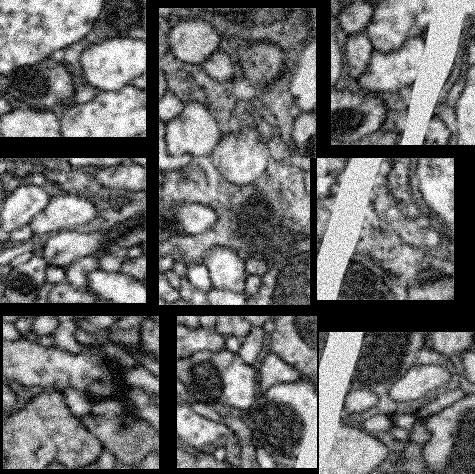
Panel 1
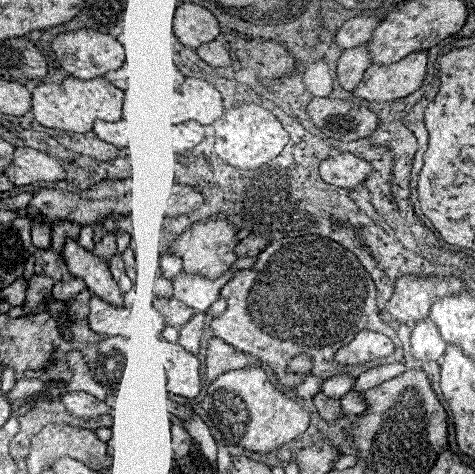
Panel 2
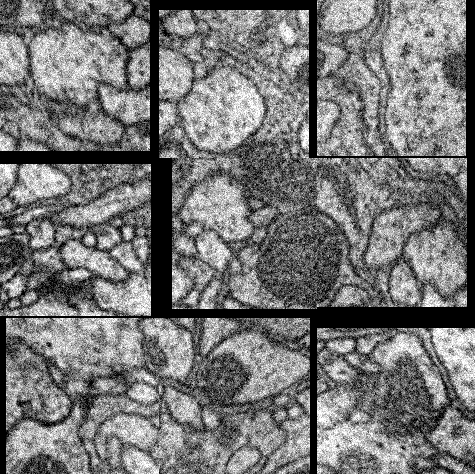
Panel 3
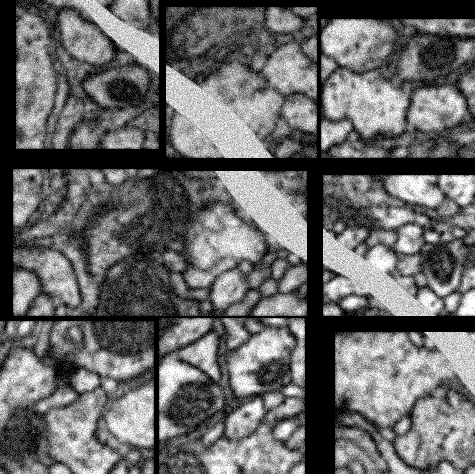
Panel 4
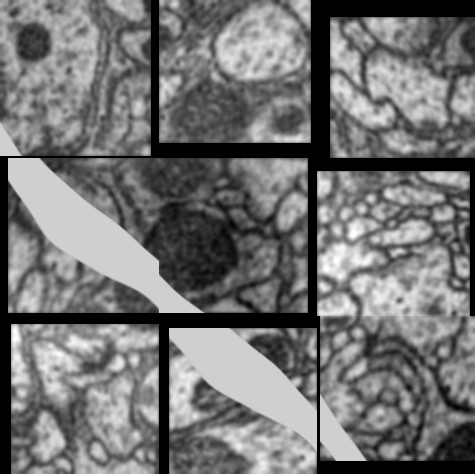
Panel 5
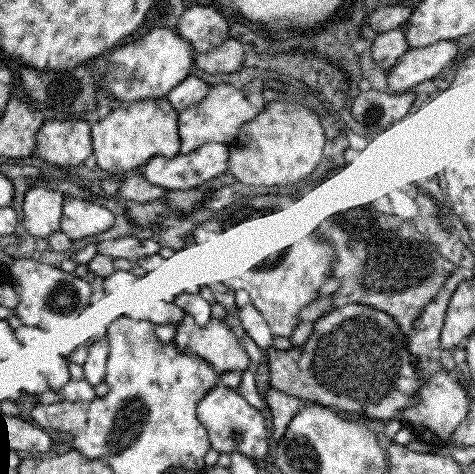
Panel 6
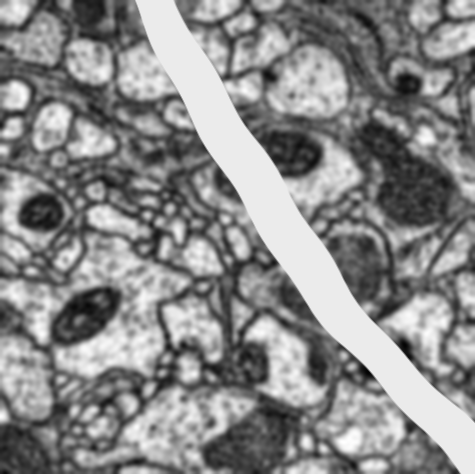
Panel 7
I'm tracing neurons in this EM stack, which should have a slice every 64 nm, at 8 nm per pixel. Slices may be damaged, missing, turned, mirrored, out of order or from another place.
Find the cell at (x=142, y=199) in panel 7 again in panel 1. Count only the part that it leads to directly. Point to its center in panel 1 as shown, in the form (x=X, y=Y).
(x=137, y=267)

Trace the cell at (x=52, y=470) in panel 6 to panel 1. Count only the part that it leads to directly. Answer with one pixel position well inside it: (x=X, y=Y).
(x=43, y=433)

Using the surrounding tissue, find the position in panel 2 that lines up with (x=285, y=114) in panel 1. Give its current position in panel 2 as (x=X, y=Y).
(x=294, y=100)

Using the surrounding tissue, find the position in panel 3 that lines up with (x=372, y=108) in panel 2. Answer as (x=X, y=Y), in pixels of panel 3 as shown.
(x=331, y=43)

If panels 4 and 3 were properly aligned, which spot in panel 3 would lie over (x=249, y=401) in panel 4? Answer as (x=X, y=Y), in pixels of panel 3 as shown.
(x=174, y=386)

